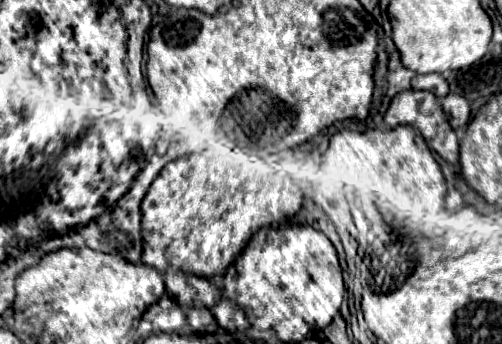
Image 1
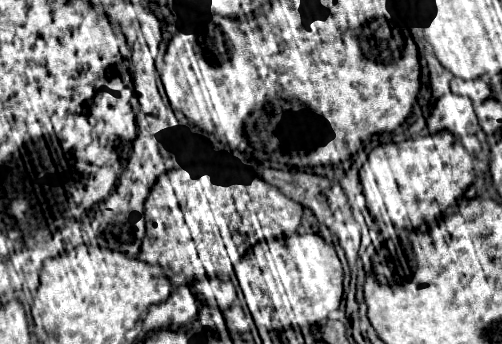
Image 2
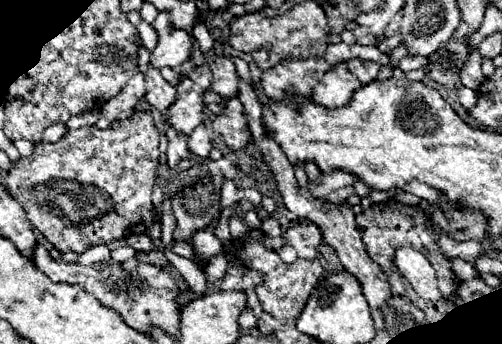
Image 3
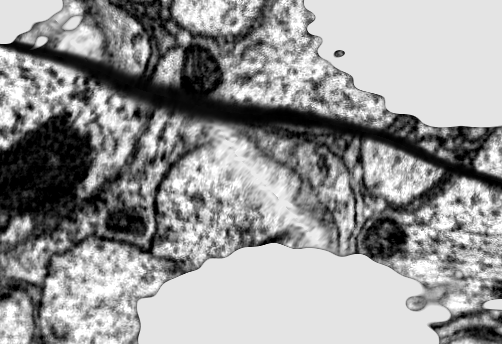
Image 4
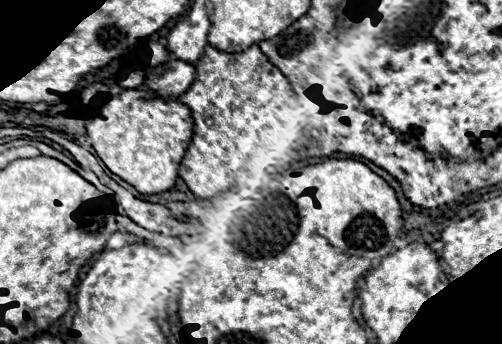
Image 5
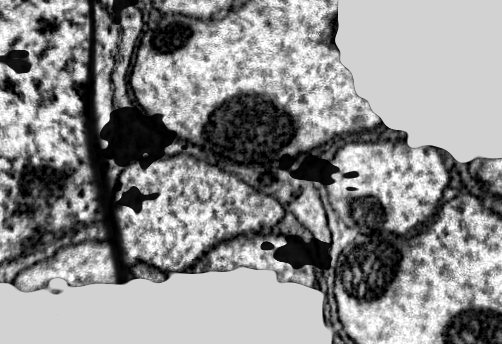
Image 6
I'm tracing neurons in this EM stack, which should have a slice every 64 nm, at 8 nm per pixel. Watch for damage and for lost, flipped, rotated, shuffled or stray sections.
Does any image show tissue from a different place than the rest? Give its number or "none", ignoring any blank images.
3

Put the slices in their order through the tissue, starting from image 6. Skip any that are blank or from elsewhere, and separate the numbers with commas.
6, 1, 2, 4, 5

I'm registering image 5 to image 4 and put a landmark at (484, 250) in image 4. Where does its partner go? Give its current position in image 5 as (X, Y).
(0, 273)

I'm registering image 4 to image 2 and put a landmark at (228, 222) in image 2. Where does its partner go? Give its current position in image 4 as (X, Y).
(239, 215)

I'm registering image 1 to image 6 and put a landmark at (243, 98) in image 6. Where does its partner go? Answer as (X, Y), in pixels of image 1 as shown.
(244, 91)

